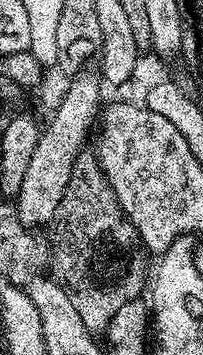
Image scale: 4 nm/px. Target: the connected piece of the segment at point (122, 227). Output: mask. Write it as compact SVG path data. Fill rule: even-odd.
M84 148L72 164L69 184L65 184L65 196L61 196L61 204L57 204L50 230L50 277L59 283L65 296L69 296L85 328L93 335L102 335L113 316L117 316L125 304L136 301L142 290L144 293L149 282L149 254L107 183L94 149ZM99 250L115 250L115 274L107 271Z

